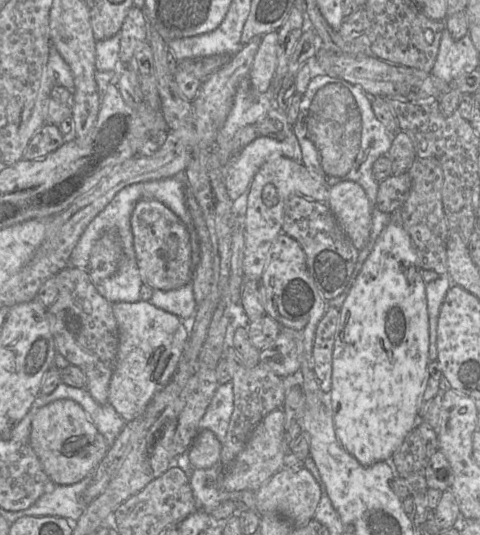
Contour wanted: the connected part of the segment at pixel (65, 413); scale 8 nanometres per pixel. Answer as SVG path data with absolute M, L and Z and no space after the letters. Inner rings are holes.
M71 399L55 400L38 410L29 442L45 473L57 485L74 484L93 473L110 448L86 411Z

